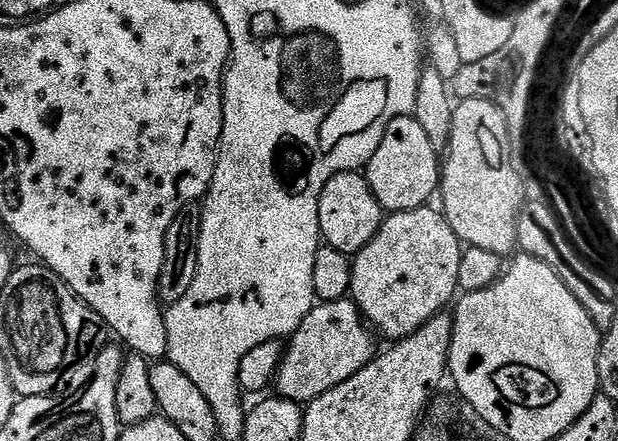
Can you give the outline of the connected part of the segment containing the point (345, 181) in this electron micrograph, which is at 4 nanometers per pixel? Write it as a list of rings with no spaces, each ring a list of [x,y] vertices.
[[[360,171],[337,172],[323,186],[319,198],[319,226],[326,245],[346,254],[356,254],[375,238],[381,228],[383,209],[375,198],[368,180]]]

